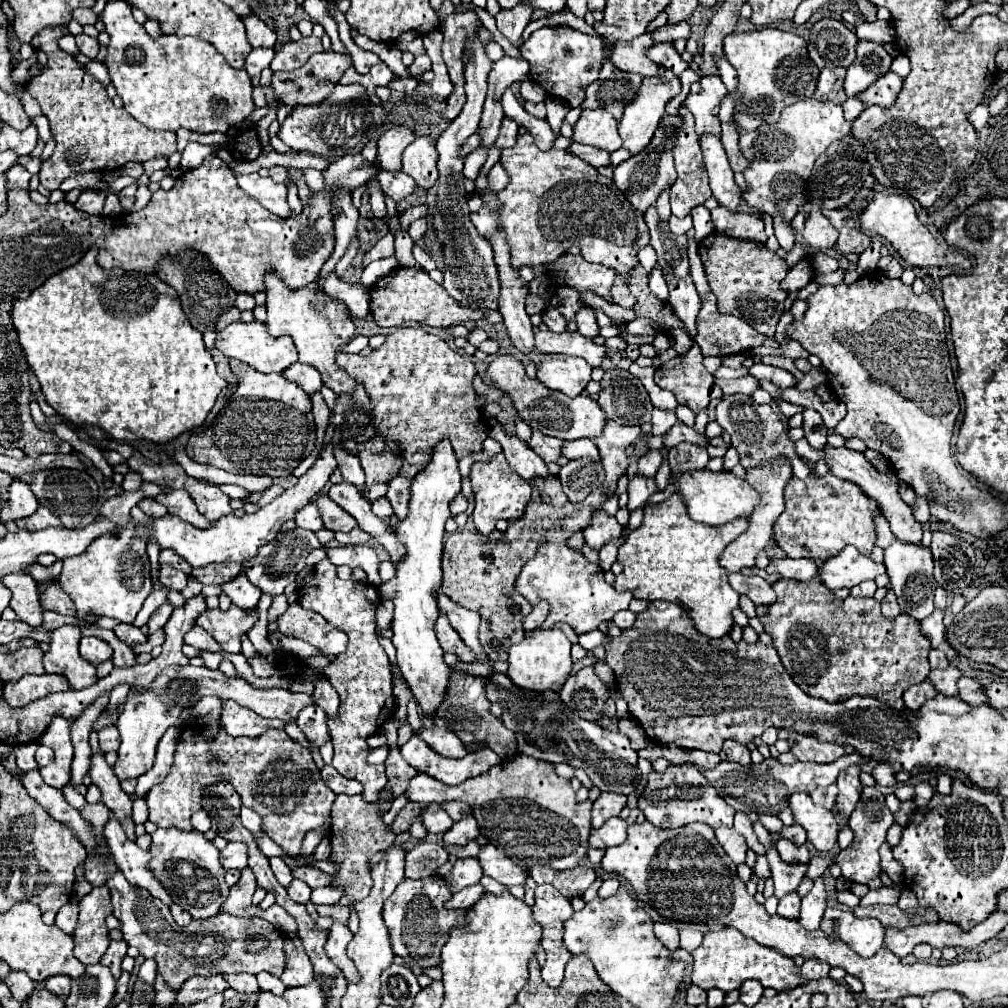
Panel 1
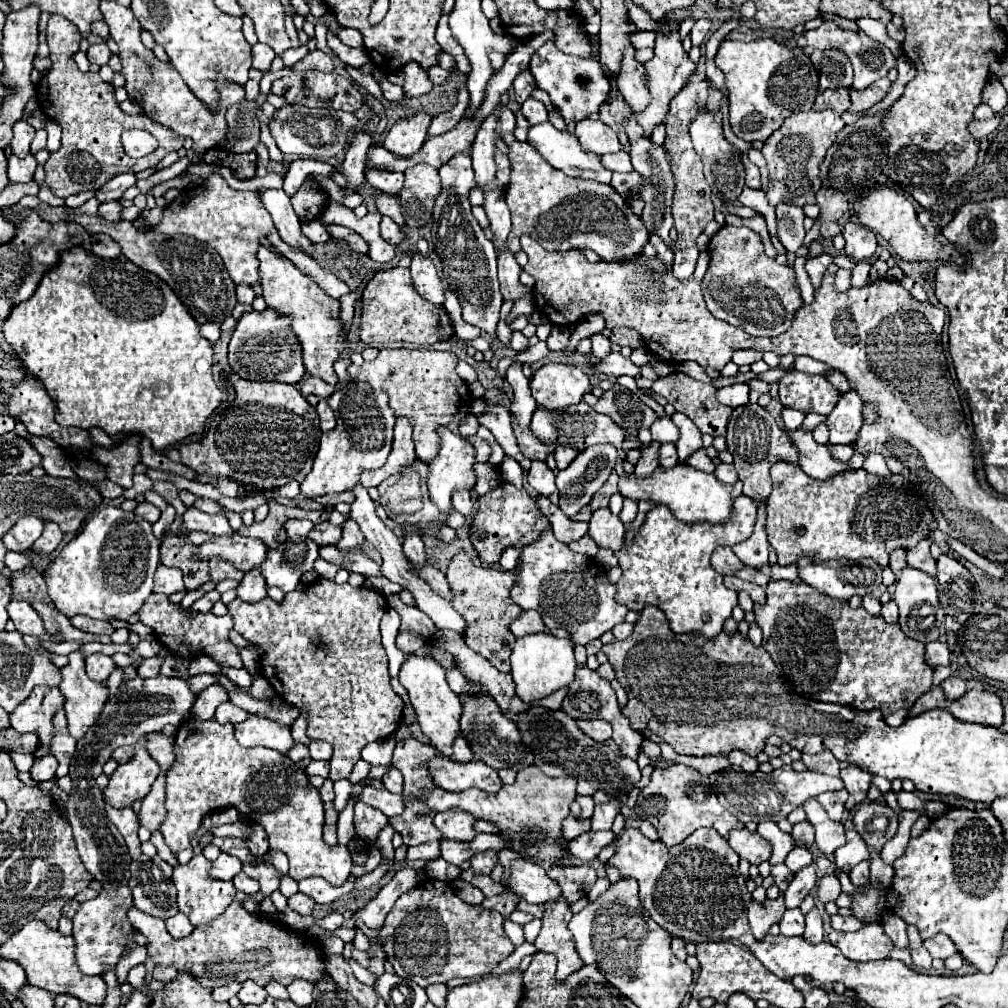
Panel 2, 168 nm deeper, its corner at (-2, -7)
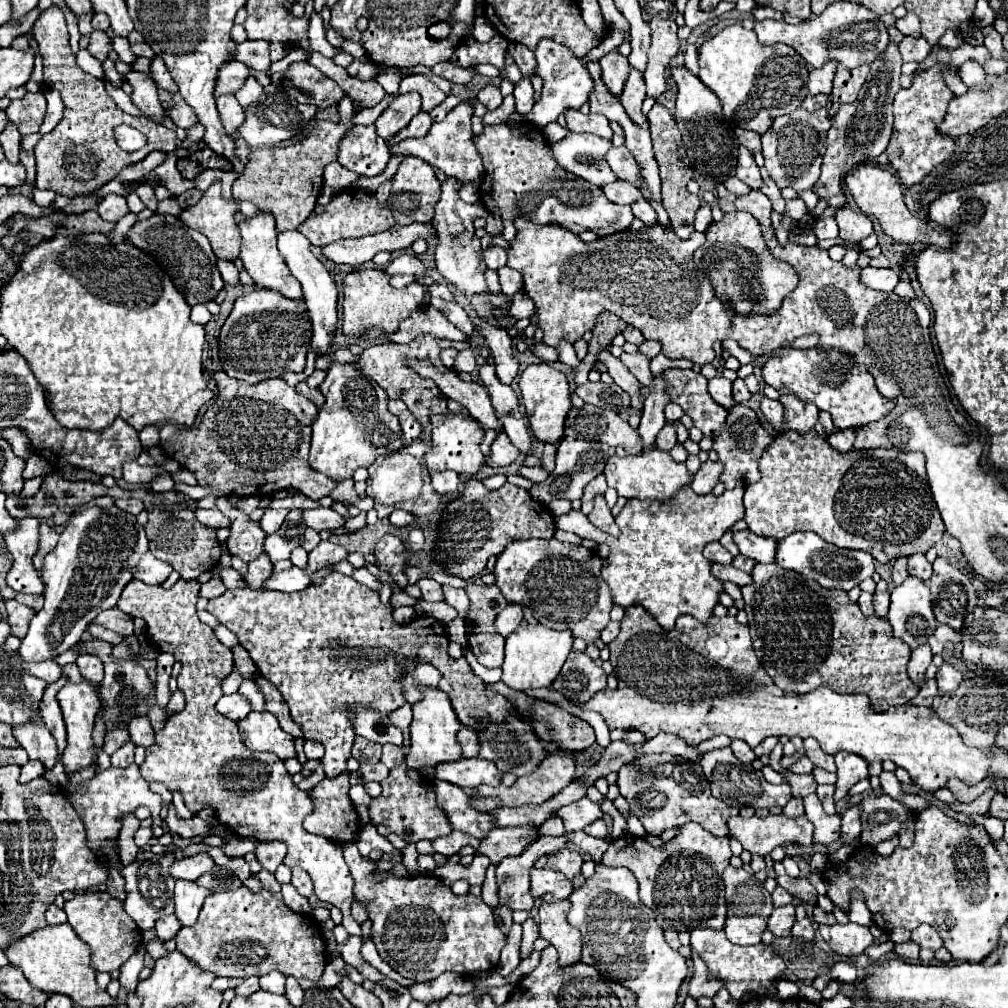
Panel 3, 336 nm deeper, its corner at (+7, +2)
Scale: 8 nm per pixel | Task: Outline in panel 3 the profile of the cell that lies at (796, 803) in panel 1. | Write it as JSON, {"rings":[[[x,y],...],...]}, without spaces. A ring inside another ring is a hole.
{"rings":[[[816,793],[804,797],[806,817],[814,825],[814,843],[834,843],[840,839],[840,815],[826,815]]]}

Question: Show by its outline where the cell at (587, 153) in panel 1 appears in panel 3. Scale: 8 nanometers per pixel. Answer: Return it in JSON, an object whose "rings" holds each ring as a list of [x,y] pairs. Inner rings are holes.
{"rings":[[[622,145],[622,147],[612,147],[612,149],[606,153],[606,161],[608,161],[610,169],[612,169],[618,177],[622,177],[624,181],[640,187],[640,191],[648,197],[648,191],[642,189],[642,187],[646,187],[646,185],[640,181],[640,167],[638,167],[638,163],[634,161],[634,157],[628,153],[628,149],[626,149],[624,145]]]}

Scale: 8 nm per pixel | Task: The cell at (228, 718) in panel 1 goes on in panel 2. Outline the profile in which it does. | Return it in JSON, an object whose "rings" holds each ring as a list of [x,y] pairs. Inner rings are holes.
{"rings":[[[249,716],[245,722],[235,724],[235,738],[245,748],[263,746],[281,754],[287,754],[293,748],[289,726],[259,716]]]}

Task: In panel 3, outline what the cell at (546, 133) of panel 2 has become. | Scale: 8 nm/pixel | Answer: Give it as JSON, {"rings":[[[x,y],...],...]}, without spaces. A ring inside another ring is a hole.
{"rings":[[[568,133],[562,141],[550,143],[554,161],[560,167],[598,187],[616,179],[606,163],[610,145],[610,141],[592,133]]]}

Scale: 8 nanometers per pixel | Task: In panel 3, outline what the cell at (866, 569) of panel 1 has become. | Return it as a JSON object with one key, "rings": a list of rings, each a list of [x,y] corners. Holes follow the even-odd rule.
{"rings":[[[798,531],[778,541],[776,563],[780,563],[784,569],[798,571],[804,577],[818,581],[822,587],[838,587],[844,591],[850,591],[874,573],[874,559],[870,557],[870,553],[856,549],[840,549],[832,543],[826,543],[812,531]]]}

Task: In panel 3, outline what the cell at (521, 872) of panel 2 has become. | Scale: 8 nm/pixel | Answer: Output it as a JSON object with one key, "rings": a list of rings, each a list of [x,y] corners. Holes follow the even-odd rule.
{"rings":[[[530,869],[530,893],[534,899],[540,899],[542,895],[550,893],[556,899],[568,899],[572,893],[572,881],[566,879],[558,871],[548,869]]]}

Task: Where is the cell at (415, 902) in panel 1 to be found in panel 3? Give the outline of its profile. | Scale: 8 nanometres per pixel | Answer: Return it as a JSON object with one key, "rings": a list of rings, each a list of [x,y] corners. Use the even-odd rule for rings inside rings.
{"rings":[[[356,841],[342,843],[344,859],[350,867],[350,873],[354,877],[354,897],[358,901],[368,903],[368,915],[372,919],[372,941],[380,953],[380,957],[390,963],[392,969],[396,969],[402,977],[412,979],[416,983],[434,979],[442,975],[444,971],[454,971],[460,975],[476,975],[478,971],[492,971],[498,965],[498,957],[502,947],[506,945],[506,935],[496,927],[492,909],[482,901],[482,897],[468,895],[454,895],[450,887],[446,887],[438,877],[428,873],[408,875],[408,877],[396,877],[388,873],[376,871],[377,864],[364,859],[358,851]]]}

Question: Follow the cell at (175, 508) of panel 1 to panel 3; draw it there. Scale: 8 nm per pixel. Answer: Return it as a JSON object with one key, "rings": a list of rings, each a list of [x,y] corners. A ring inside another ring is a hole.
{"rings":[[[196,509],[194,515],[200,523],[204,523],[206,527],[212,527],[212,529],[222,529],[222,527],[230,525],[230,519],[224,517],[218,509]]]}

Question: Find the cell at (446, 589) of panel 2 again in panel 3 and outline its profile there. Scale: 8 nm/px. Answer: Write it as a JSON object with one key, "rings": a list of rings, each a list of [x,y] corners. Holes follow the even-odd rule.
{"rings":[[[442,585],[442,591],[444,591],[444,601],[448,605],[452,605],[462,617],[466,617],[466,611],[468,611],[468,597],[462,589],[454,589],[450,585]]]}

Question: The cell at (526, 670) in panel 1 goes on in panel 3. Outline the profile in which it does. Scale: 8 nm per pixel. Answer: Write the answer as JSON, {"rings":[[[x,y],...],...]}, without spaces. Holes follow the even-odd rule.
{"rings":[[[544,625],[518,627],[514,633],[506,637],[506,659],[502,663],[502,681],[510,689],[534,689],[534,687],[550,687],[558,677],[562,663],[572,651],[574,638],[570,631],[554,631]]]}

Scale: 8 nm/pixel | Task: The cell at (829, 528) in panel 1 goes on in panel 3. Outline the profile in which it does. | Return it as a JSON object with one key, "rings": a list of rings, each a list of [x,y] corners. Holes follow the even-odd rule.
{"rings":[[[788,431],[786,435],[776,435],[770,449],[764,451],[760,459],[760,473],[760,481],[746,487],[744,493],[744,521],[756,535],[780,541],[796,531],[814,531],[836,547],[864,549],[880,563],[888,563],[896,557],[908,557],[914,551],[926,553],[944,535],[942,519],[938,535],[940,515],[930,495],[922,453],[904,453],[894,449],[838,453],[824,437],[818,437],[816,431],[806,435]]]}

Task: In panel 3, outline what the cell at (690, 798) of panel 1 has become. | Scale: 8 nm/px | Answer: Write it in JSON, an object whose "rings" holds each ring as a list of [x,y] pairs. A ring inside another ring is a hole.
{"rings":[[[642,755],[634,763],[618,771],[620,795],[630,803],[630,811],[642,821],[646,833],[660,835],[666,829],[680,827],[682,823],[696,821],[716,837],[728,837],[726,821],[738,815],[736,807],[712,797],[710,783],[702,773],[698,761],[678,761],[672,755]]]}

